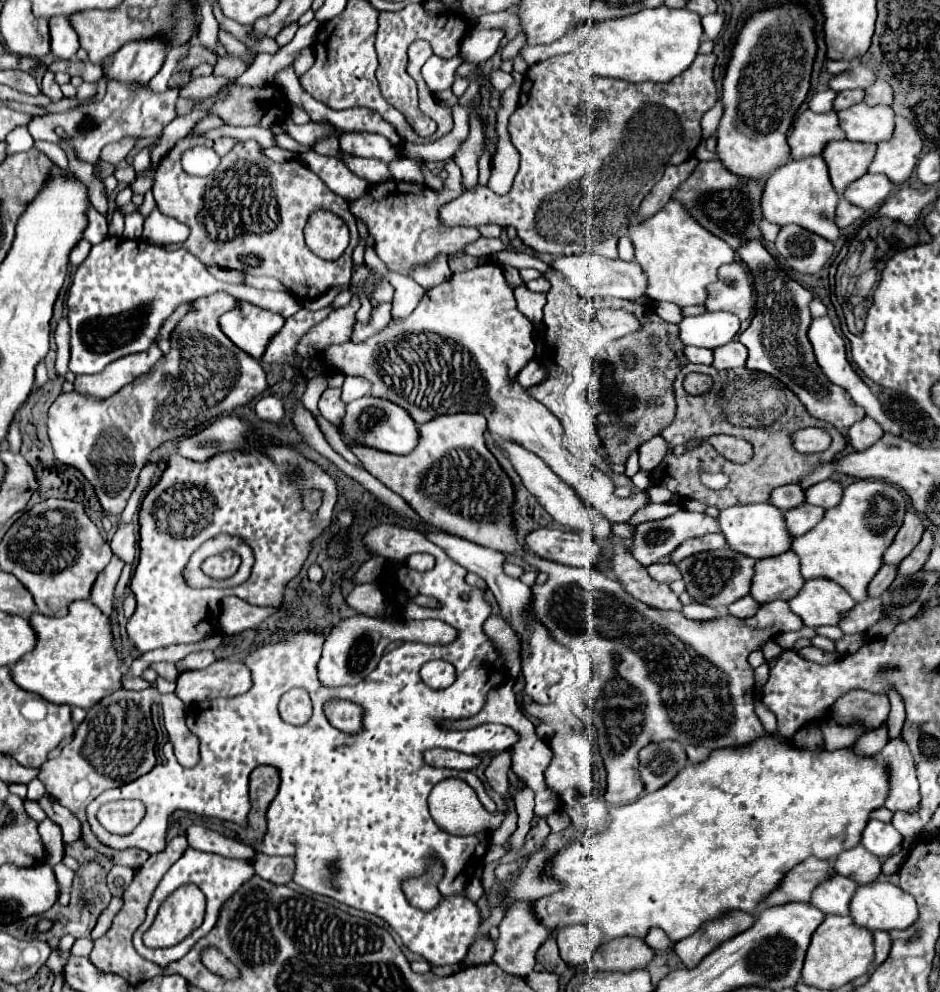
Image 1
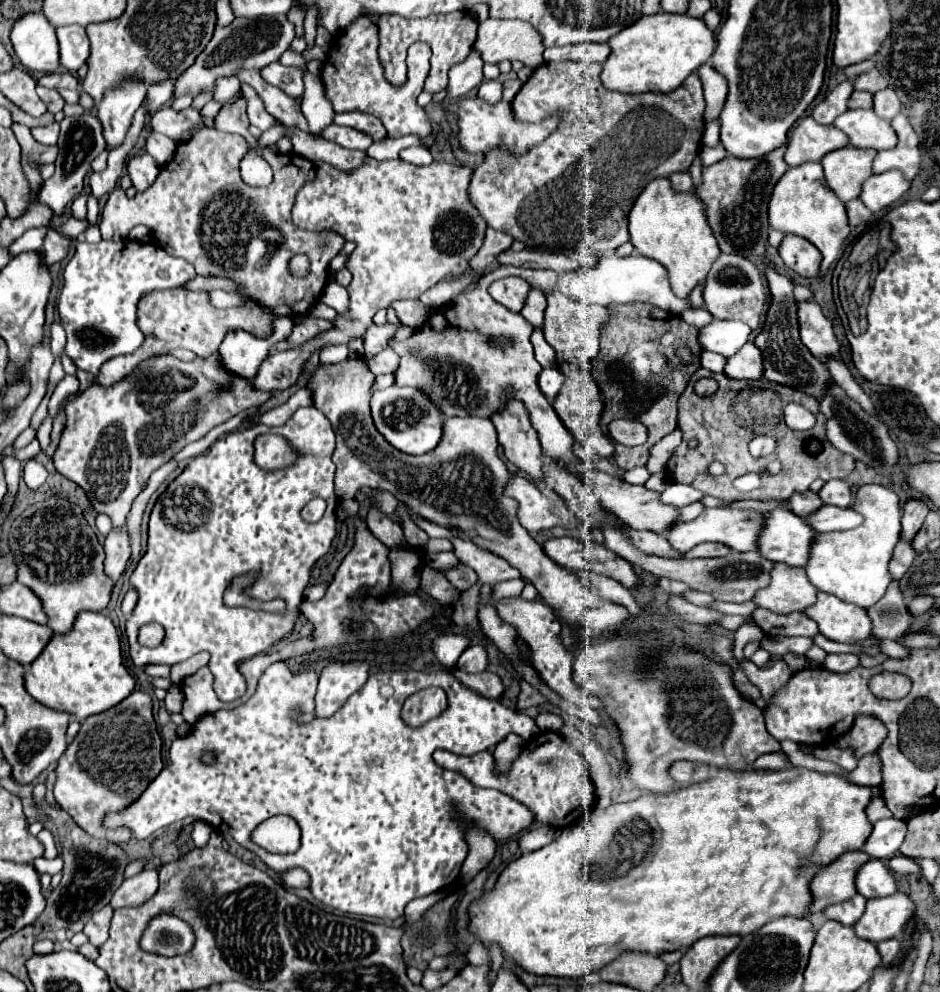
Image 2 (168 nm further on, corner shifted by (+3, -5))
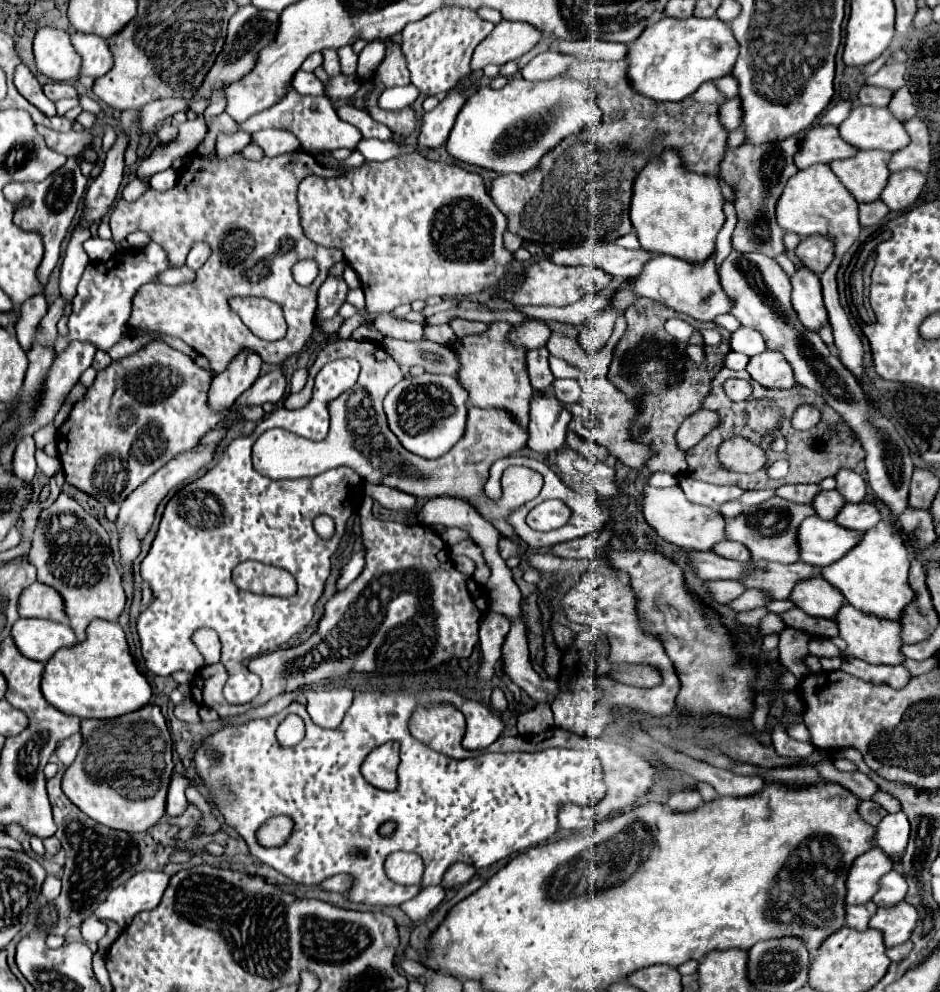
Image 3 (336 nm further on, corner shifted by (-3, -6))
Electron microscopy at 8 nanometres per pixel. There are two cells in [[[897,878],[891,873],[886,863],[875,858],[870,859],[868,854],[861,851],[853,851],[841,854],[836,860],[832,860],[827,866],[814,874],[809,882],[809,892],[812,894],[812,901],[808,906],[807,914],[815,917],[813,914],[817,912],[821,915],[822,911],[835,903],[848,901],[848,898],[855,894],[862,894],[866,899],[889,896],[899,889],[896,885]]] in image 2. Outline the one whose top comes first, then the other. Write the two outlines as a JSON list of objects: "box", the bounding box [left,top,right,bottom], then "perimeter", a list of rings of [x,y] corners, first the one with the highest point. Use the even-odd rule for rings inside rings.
[{"box":[807,851,869,917],"perimeter":[[[853,851],[841,854],[841,857],[832,860],[829,865],[822,866],[809,882],[812,901],[807,914],[811,917],[815,917],[815,912],[821,915],[827,906],[848,901],[848,898],[858,894],[854,878],[859,867],[869,859],[868,854]]]},{"box":[854,858,898,899],"perimeter":[[[875,858],[859,867],[854,878],[855,889],[866,899],[889,896],[898,892],[897,878],[886,863]]]}]

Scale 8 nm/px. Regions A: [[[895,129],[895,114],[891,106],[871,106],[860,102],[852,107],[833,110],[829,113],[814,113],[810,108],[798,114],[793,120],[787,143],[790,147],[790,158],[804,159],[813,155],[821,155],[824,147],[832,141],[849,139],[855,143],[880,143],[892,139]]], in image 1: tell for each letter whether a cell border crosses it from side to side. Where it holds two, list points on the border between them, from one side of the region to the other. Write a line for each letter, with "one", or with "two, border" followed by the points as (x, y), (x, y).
A: two, border (837, 111), (836, 116), (839, 127), (845, 133), (846, 138)

